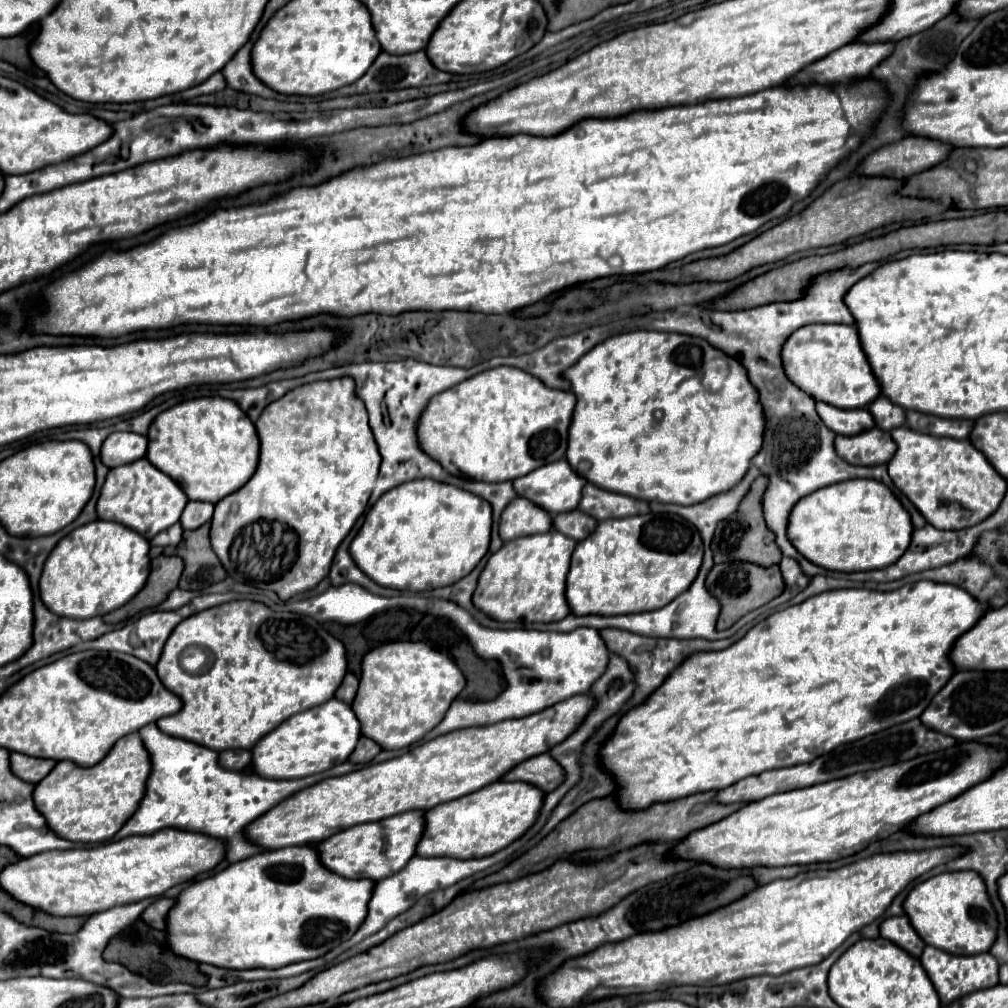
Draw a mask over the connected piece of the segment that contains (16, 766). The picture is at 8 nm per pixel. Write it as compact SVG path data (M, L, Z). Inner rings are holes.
M18 752L10 754L10 768L14 770L14 774L18 774L18 778L30 784L38 784L54 768L54 764L56 762L48 758L32 758Z

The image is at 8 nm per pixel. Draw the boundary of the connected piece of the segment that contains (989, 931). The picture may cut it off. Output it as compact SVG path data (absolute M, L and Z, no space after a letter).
M944 872L916 884L904 900L904 912L926 944L952 954L982 954L996 940L996 912L978 872Z

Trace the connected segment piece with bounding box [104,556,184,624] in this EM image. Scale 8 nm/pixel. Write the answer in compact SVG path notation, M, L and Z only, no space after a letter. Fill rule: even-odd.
M158 556L152 560L152 572L146 582L146 586L122 608L110 612L104 616L108 624L118 624L134 614L138 614L144 608L156 608L160 602L166 600L168 592L178 586L180 574L182 574L182 560L178 556Z

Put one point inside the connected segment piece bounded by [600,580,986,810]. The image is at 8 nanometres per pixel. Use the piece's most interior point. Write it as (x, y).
(845, 664)

